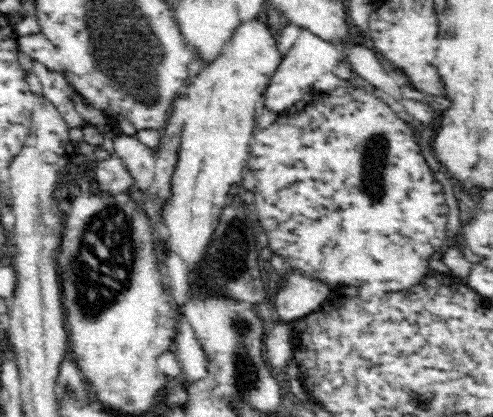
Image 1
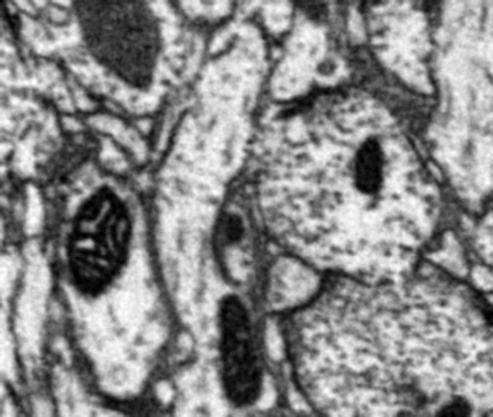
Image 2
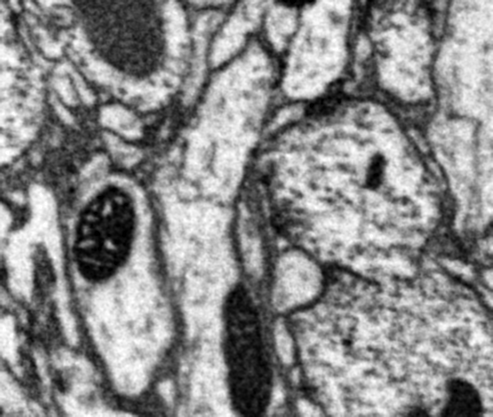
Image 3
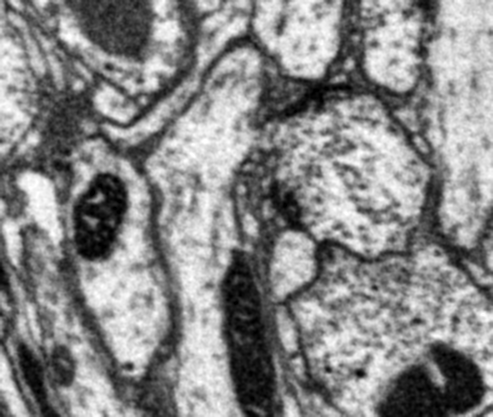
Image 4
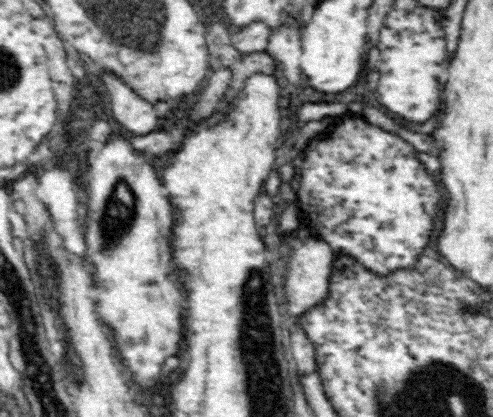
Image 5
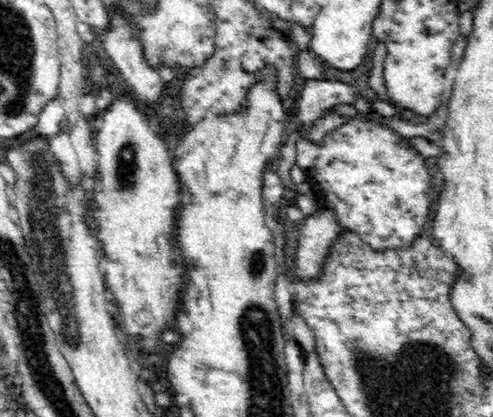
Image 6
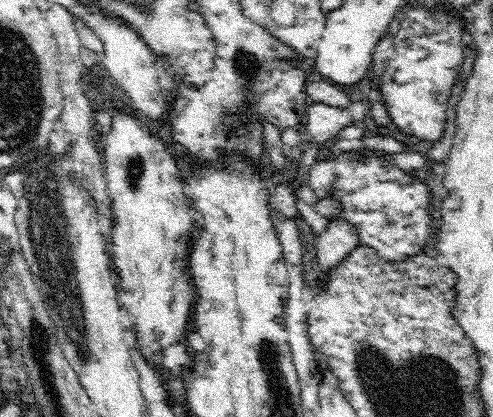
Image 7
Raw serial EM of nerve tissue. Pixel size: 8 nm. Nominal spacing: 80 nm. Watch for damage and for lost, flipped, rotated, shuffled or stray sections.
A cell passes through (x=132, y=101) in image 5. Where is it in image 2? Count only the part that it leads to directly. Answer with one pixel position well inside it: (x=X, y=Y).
(x=123, y=129)

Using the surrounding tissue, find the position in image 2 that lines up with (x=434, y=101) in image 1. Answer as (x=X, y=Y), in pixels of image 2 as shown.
(x=424, y=94)

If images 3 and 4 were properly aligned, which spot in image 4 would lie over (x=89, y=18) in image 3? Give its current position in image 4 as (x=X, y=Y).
(x=73, y=7)

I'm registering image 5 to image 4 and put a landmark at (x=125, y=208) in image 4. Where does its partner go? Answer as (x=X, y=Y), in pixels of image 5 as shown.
(x=135, y=220)

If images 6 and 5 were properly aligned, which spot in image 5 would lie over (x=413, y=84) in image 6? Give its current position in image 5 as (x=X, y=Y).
(x=411, y=100)

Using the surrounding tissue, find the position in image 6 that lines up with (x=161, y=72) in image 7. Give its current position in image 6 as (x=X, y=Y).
(x=164, y=47)

